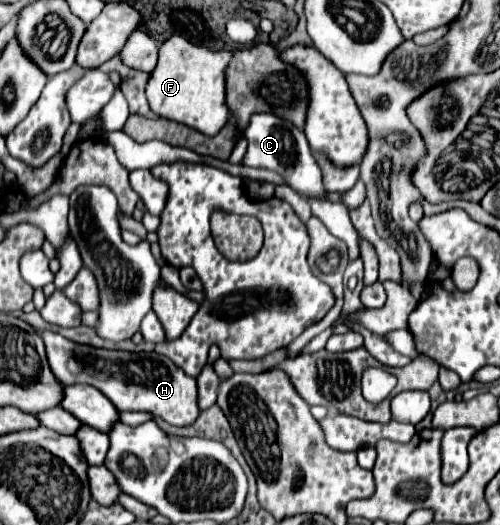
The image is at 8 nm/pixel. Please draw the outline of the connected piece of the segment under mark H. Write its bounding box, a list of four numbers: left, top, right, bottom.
[40,330,200,426]

